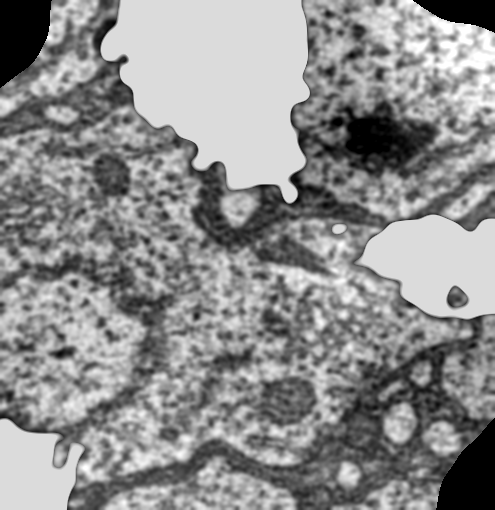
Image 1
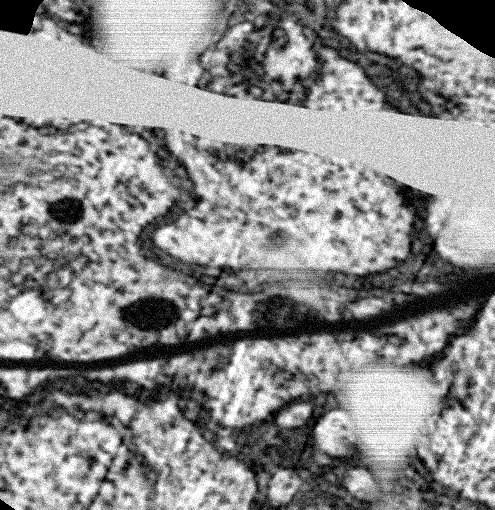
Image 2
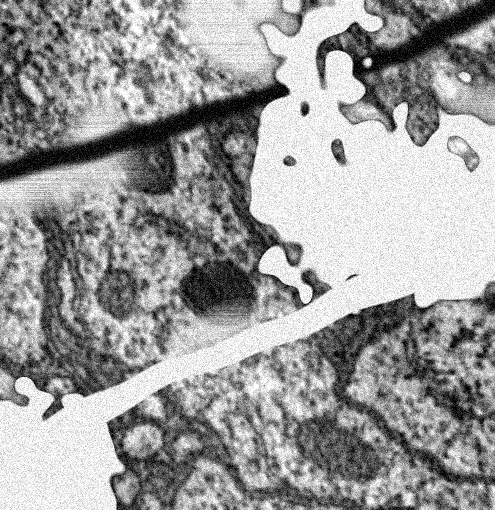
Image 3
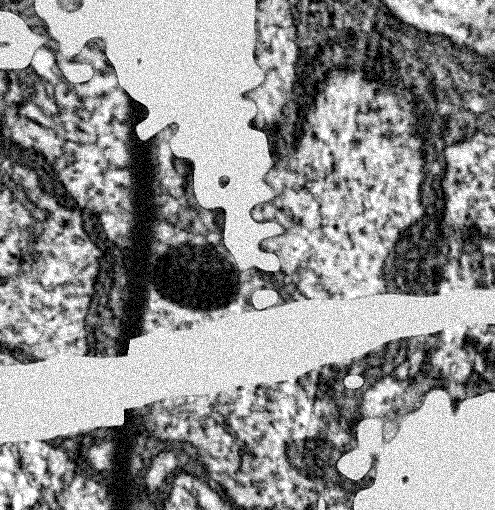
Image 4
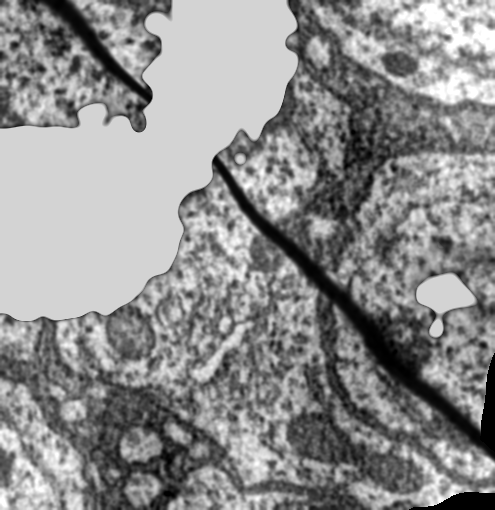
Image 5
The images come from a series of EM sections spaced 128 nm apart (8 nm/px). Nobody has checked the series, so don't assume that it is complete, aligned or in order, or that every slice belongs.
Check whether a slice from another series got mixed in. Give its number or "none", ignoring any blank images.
none

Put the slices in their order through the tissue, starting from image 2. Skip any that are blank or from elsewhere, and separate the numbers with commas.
2, 4, 3, 1, 5

